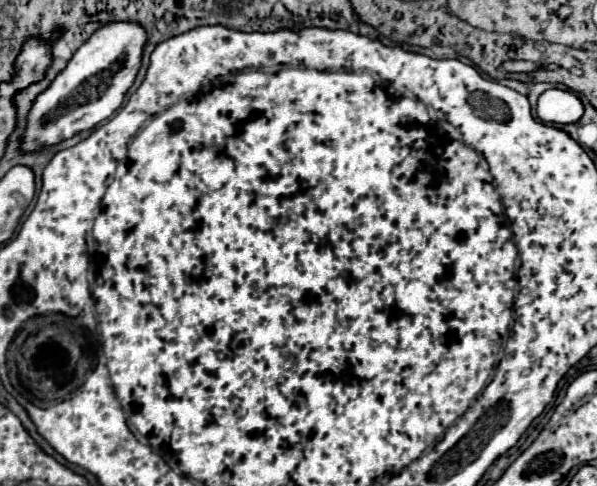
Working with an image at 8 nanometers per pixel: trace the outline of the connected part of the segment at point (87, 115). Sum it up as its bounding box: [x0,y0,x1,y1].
[23,21,145,151]

